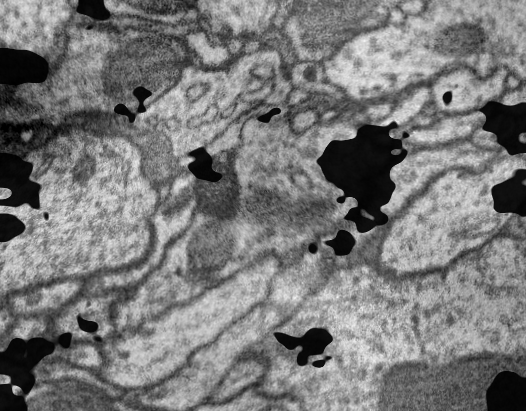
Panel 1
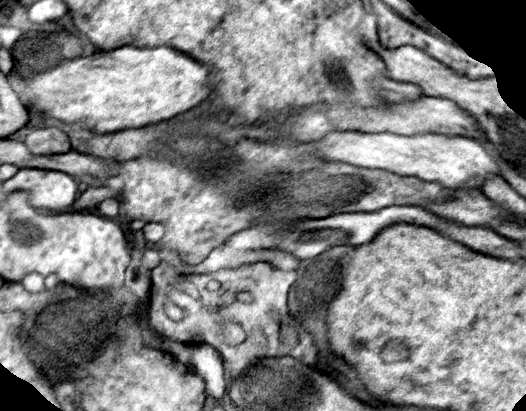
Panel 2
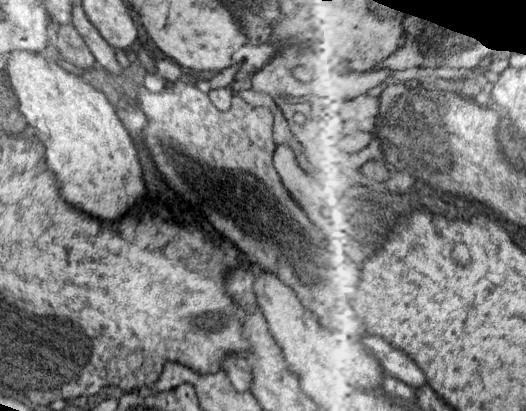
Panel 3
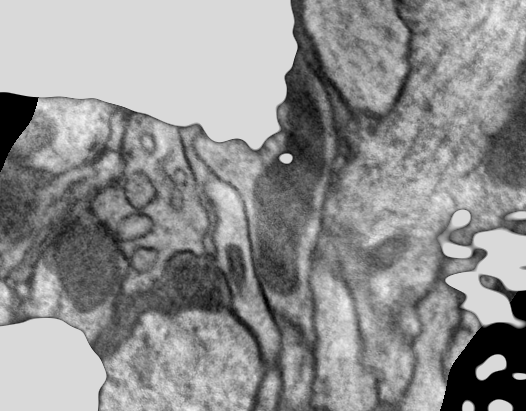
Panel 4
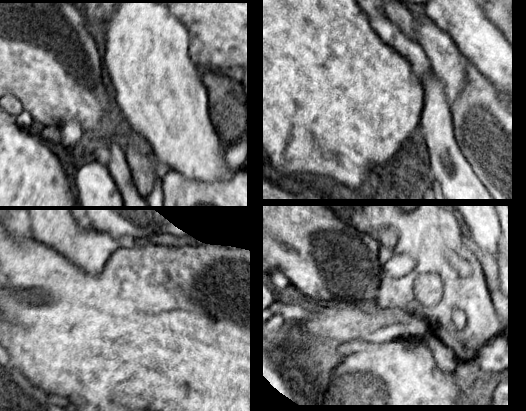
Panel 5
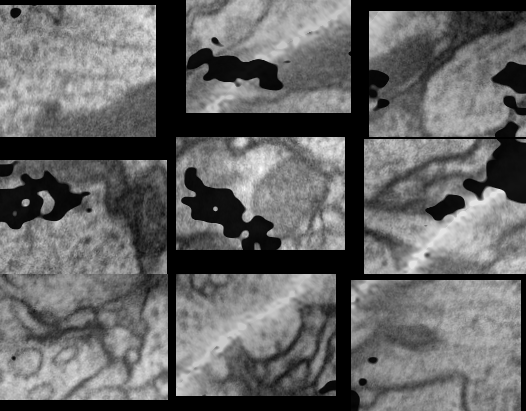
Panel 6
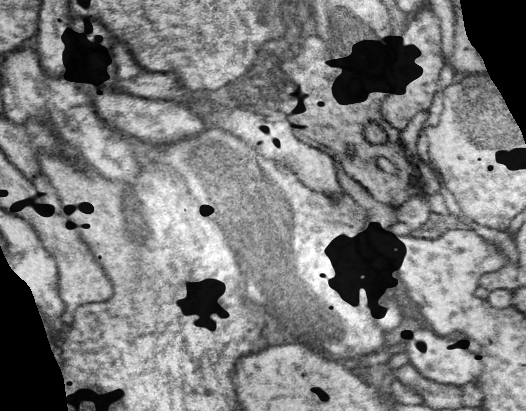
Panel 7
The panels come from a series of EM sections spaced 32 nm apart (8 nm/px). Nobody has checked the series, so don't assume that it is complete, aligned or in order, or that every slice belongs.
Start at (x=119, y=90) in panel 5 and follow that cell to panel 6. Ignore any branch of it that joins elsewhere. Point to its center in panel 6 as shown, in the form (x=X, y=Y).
(x=469, y=97)

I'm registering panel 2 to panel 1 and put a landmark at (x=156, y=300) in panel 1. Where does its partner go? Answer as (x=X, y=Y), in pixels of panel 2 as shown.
(x=412, y=187)

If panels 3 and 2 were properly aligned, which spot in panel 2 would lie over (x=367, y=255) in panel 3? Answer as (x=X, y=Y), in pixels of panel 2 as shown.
(x=349, y=259)

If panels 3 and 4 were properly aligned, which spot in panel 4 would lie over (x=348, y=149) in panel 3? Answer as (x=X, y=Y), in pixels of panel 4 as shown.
(x=147, y=227)

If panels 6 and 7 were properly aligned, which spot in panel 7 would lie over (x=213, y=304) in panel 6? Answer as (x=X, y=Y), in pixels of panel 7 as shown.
(x=470, y=299)

